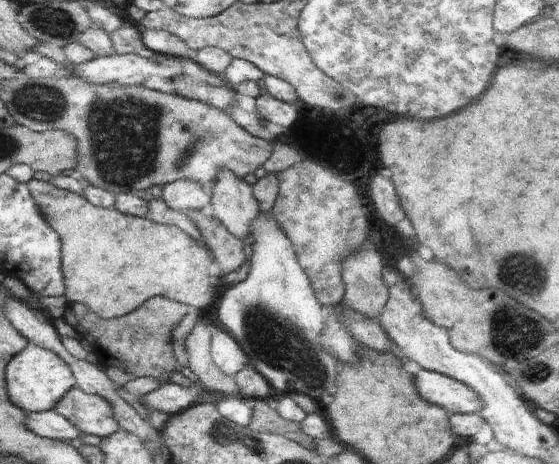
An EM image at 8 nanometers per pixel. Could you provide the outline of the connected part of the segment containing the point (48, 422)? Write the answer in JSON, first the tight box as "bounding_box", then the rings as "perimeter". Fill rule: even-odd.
{"bounding_box":[25,409,82,442],"perimeter":[[[53,409],[43,412],[26,412],[25,424],[36,435],[61,442],[67,442],[82,435],[75,425]]]}

